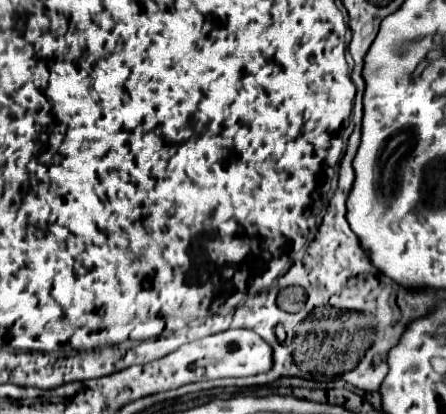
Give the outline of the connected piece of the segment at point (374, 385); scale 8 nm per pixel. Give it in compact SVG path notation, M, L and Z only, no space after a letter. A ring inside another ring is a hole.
M359 361L359 365L355 365L351 373L347 373L347 383L363 391L377 391L385 375L387 375L387 365L363 365L363 361Z

